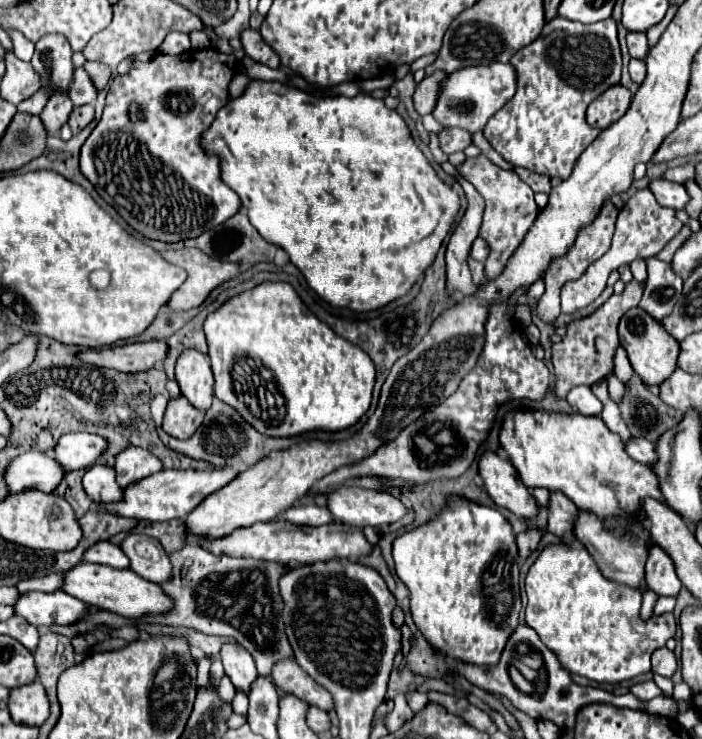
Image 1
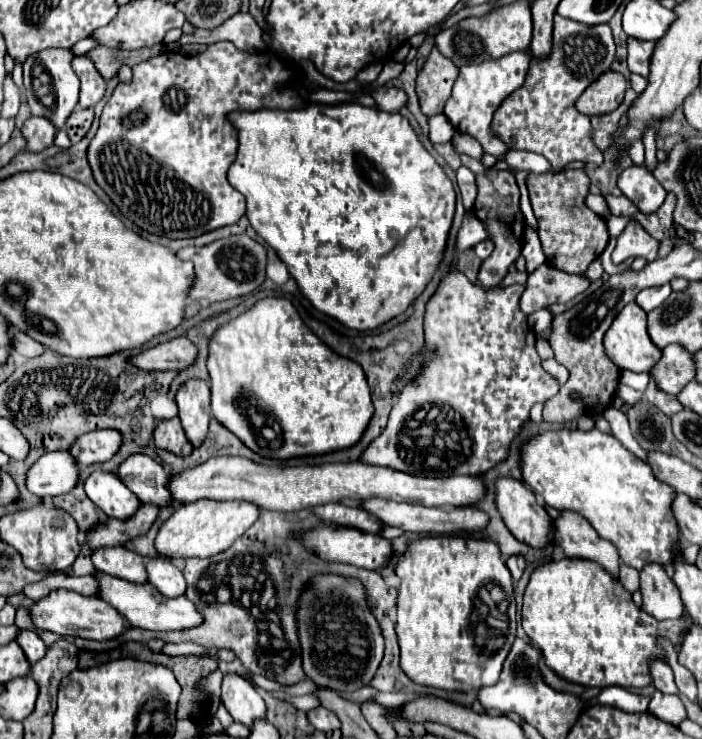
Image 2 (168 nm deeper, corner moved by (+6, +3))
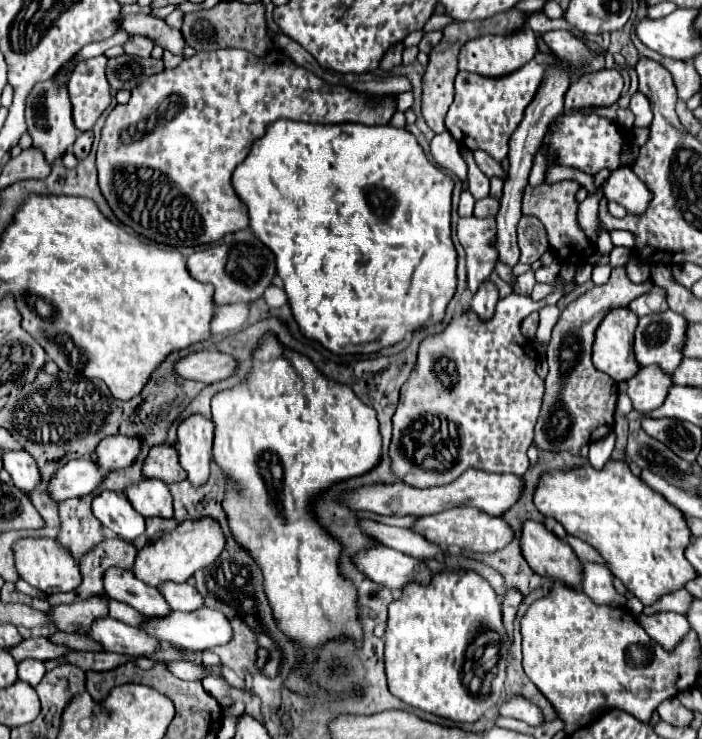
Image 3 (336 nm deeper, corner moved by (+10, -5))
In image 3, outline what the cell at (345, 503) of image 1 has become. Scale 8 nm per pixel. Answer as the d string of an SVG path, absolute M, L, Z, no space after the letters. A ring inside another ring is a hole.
M468 506L450 508L450 510L444 510L438 514L430 514L430 516L420 516L420 518L416 518L416 522L412 524L410 530L442 548L458 546L458 548L466 548L472 552L496 552L512 540L512 530L508 528L508 524L504 520L500 520L498 516L488 516L482 510L474 510Z

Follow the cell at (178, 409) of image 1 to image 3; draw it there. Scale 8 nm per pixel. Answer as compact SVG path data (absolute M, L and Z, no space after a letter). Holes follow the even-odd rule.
M170 444L152 446L142 468L144 478L160 478L162 482L180 482L186 478L184 468L178 462L178 452Z

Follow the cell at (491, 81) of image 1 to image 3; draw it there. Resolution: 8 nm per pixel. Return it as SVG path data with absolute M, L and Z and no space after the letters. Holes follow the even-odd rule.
M540 52L532 58L532 62L524 64L514 74L502 76L502 78L486 78L472 72L458 72L454 102L446 114L448 132L454 136L454 140L462 148L486 150L496 162L502 162L508 156L508 140L512 132L516 130L516 126L520 124L524 108L534 98L536 88L542 80L544 68L556 60L570 72L570 66L564 60L556 56L546 56Z

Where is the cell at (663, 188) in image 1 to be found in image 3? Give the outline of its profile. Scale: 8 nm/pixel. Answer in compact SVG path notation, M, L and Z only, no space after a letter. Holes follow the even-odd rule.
M622 166L610 174L610 178L604 182L604 194L606 200L618 202L628 214L636 216L644 214L652 200L652 192L648 186L644 186L644 182L640 182L630 166Z

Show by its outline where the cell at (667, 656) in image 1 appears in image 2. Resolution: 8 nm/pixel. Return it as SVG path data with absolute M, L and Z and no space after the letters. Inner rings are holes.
M662 660L652 662L652 678L656 690L660 690L662 694L678 694L678 688L674 684L674 674Z

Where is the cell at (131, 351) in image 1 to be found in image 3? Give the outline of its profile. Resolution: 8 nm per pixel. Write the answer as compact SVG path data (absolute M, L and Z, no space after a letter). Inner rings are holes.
M200 350L192 352L188 356L182 356L174 364L174 372L186 380L196 380L196 382L216 382L222 378L228 378L234 370L236 362L228 354L220 354L216 350Z

